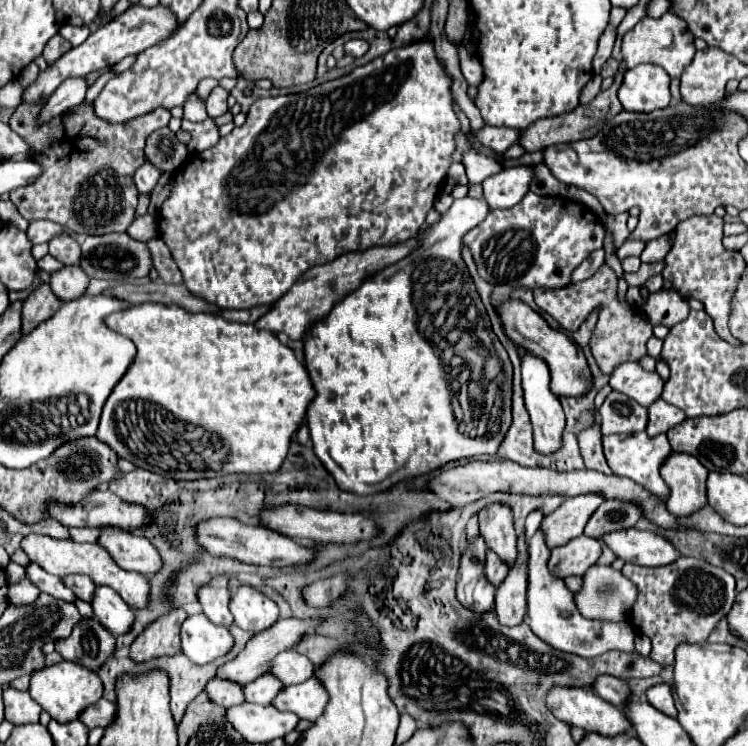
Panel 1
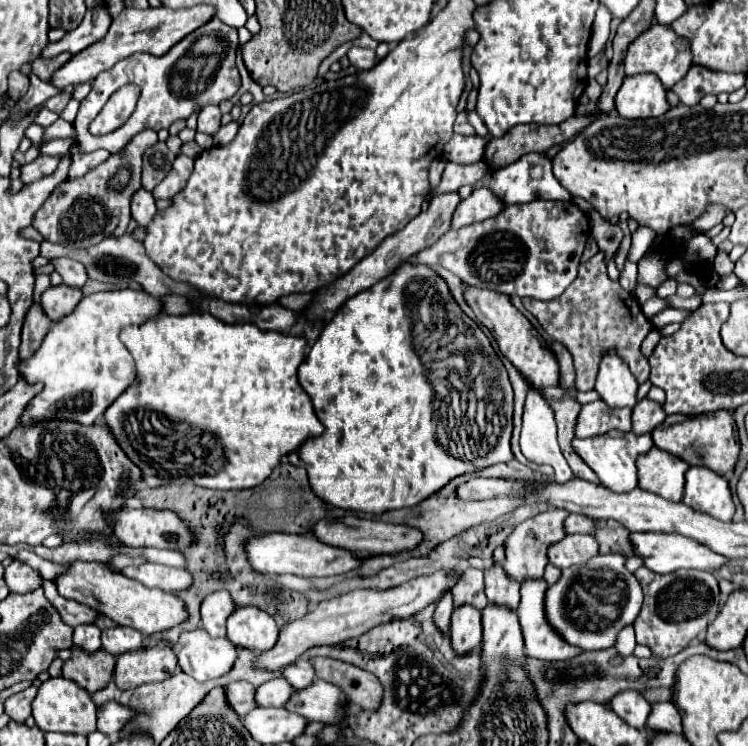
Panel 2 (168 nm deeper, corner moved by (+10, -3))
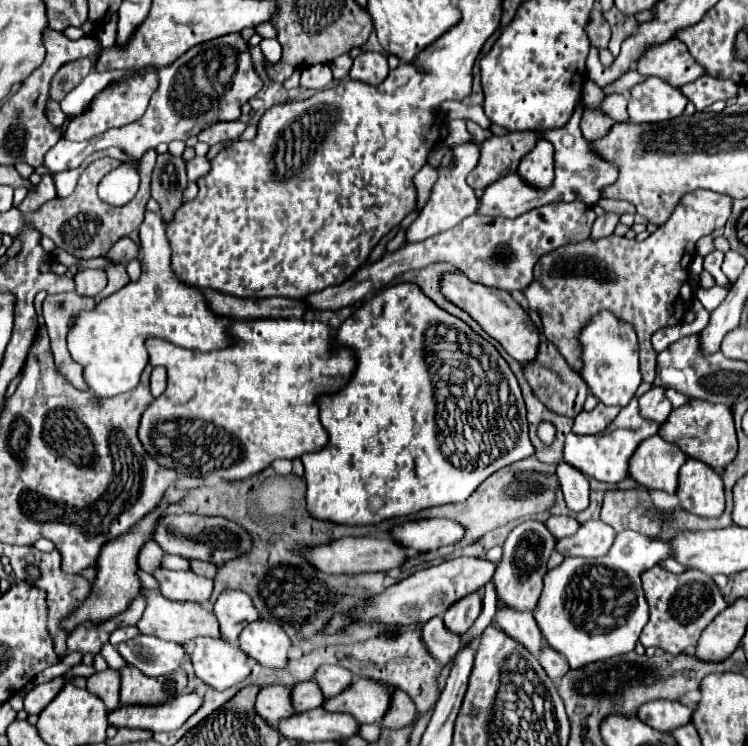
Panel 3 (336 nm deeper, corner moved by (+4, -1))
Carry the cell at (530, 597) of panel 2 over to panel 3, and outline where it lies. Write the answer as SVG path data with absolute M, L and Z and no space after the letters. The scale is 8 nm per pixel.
M543 643L543 651L539 651L537 655L541 667L545 669L545 673L557 681L567 673L567 659L563 659L563 655L559 655L557 651L551 651L551 647L547 647L547 643Z

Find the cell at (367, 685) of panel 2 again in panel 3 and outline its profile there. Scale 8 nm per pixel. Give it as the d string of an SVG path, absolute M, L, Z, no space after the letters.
M395 687L395 691L391 691L391 707L381 723L389 729L399 729L409 725L413 719L415 719L415 705L411 697Z

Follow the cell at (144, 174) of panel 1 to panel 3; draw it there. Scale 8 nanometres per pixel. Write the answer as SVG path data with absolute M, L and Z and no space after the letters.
M145 211L139 237L143 253L141 279L137 283L127 283L117 293L101 299L95 309L81 311L67 335L71 359L83 367L83 379L97 401L137 387L141 371L149 361L145 349L147 337L171 339L171 343L179 347L201 351L223 349L229 345L225 321L207 309L199 291L181 283L173 275L169 267L171 249L159 213Z

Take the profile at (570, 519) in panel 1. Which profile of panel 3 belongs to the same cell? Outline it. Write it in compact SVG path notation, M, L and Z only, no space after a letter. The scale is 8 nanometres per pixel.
M523 521L519 523L503 543L503 559L497 565L493 575L497 599L513 609L527 609L533 611L535 603L539 601L543 589L543 575L547 573L547 559L555 549L557 539L547 531L547 525L541 521Z

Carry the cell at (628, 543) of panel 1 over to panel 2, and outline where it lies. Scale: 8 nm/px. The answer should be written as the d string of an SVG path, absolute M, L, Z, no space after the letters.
M653 531L633 533L631 543L635 547L635 553L645 559L645 567L655 573L673 573L677 569L699 569L699 571L715 573L729 561L727 557L711 551L707 545L703 545L691 537L683 537L679 533L653 533Z

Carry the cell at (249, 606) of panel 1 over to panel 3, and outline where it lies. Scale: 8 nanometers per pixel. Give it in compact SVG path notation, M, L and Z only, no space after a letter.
M257 619L241 631L239 645L263 667L285 667L291 641L283 627L277 627L277 623Z

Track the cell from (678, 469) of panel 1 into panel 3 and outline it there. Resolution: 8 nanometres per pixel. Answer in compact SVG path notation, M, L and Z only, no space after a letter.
M659 435L641 443L631 457L629 475L647 489L675 495L679 485L679 469L687 461L679 447L663 441Z

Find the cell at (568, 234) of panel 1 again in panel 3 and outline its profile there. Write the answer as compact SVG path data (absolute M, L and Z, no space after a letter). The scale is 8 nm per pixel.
M551 203L547 207L527 211L515 219L469 215L449 231L443 231L421 243L407 243L393 253L385 253L381 261L361 267L351 279L347 279L347 283L309 295L303 299L303 303L307 303L307 309L315 311L337 311L341 307L355 305L373 291L387 287L397 275L427 267L431 263L449 263L465 273L471 281L487 287L497 287L509 293L525 291L531 285L535 263L543 255L563 245L585 241L591 233L595 217L597 215L593 213L593 207L587 207L585 203Z

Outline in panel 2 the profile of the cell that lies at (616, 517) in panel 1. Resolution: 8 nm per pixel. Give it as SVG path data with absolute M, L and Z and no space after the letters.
M571 513L563 521L565 533L585 533L585 531L593 531L593 527L595 527L595 519L585 517L585 515L577 515L577 513Z

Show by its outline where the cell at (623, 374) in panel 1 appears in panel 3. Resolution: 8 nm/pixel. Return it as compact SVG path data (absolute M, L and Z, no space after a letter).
M601 311L591 319L591 323L583 329L583 371L581 377L589 385L591 393L605 405L625 407L637 387L641 385L639 373L639 357L637 357L637 335L631 325L623 323L609 311Z

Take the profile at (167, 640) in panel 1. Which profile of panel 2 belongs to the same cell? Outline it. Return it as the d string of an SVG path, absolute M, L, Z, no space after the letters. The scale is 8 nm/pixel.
M167 643L147 647L143 653L123 653L117 657L113 681L119 689L135 689L145 683L157 683L173 677L177 671L177 659Z

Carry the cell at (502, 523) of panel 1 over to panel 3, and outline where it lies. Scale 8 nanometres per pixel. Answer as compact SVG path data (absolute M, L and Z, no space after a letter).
M497 607L495 625L523 643L533 655L537 655L541 649L543 635L539 635L539 627L531 611L511 611L511 607Z

